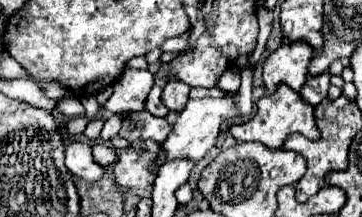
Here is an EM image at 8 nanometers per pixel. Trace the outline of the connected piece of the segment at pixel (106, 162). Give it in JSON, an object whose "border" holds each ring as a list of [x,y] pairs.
{"border":[[[97,142],[97,144],[93,144],[93,160],[97,164],[101,164],[103,168],[109,168],[117,160],[117,150],[111,148],[111,146],[105,146],[101,142]]]}

